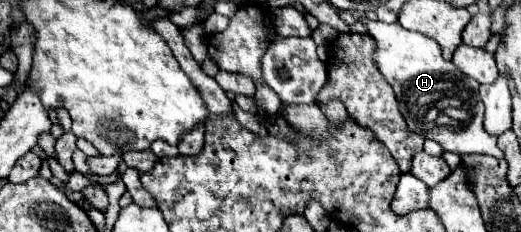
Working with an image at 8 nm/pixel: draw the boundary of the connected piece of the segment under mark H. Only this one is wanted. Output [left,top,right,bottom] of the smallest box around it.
[354,16,504,158]

